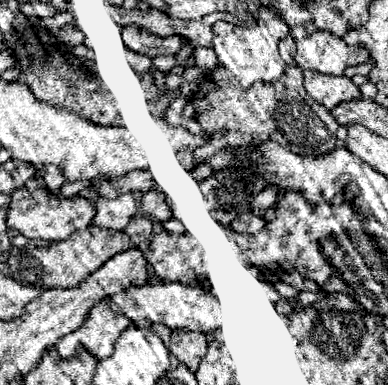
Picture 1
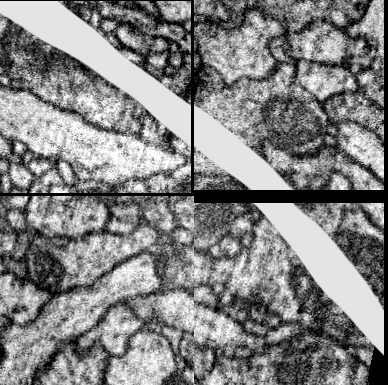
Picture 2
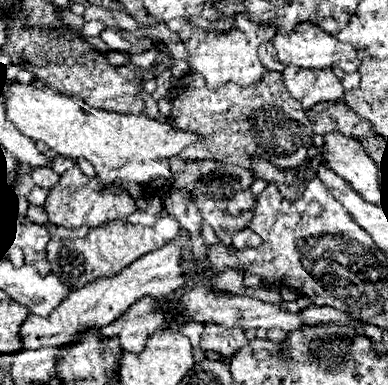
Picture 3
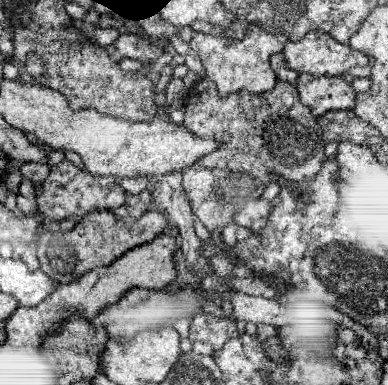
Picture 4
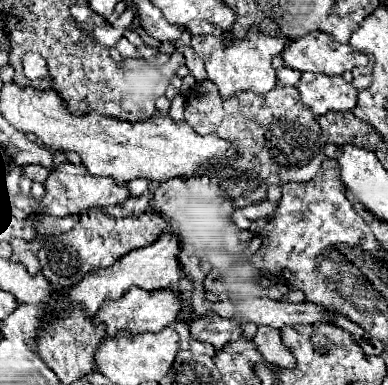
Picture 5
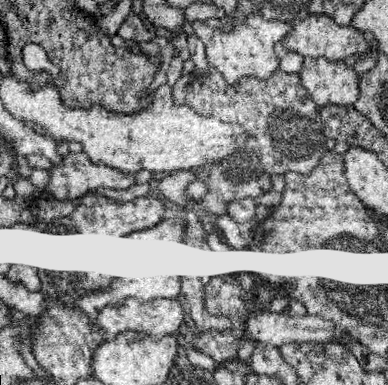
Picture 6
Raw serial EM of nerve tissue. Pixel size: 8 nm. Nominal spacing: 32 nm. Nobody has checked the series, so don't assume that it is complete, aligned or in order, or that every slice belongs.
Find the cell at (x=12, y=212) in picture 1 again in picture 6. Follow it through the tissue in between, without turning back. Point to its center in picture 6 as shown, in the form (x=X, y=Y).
(x=77, y=176)

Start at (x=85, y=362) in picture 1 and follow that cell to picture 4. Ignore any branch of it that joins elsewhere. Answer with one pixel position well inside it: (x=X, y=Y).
(x=74, y=353)

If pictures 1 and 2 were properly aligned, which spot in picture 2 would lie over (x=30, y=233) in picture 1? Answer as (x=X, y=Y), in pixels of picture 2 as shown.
(x=49, y=232)

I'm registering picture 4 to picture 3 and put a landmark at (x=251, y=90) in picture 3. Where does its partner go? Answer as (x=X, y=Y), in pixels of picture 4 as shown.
(x=262, y=98)

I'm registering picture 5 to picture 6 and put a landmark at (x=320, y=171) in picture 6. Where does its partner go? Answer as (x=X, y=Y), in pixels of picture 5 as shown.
(x=319, y=177)

